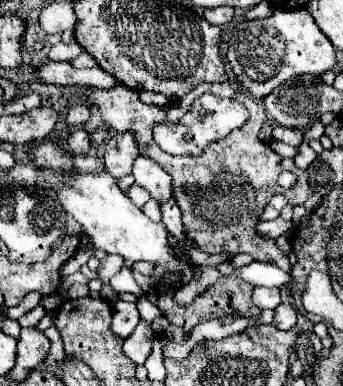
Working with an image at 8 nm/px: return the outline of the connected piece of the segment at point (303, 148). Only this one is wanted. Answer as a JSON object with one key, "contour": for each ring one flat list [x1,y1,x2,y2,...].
{"contour":[[303,142,303,144,297,148,297,154,295,154,293,160,295,160,295,164,297,164,299,168,307,168,307,166,315,160,315,156,317,156,317,154,311,150,311,146]]}

